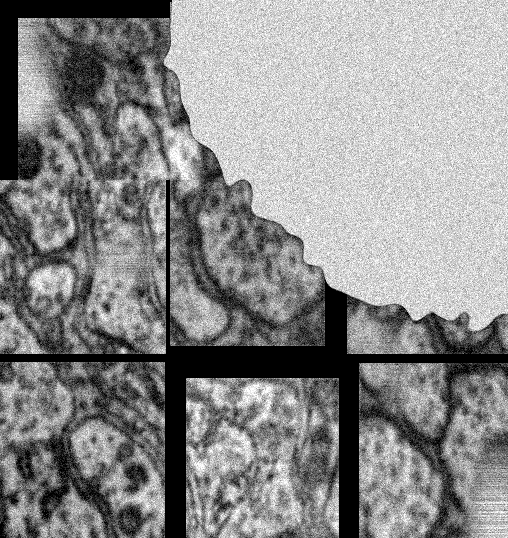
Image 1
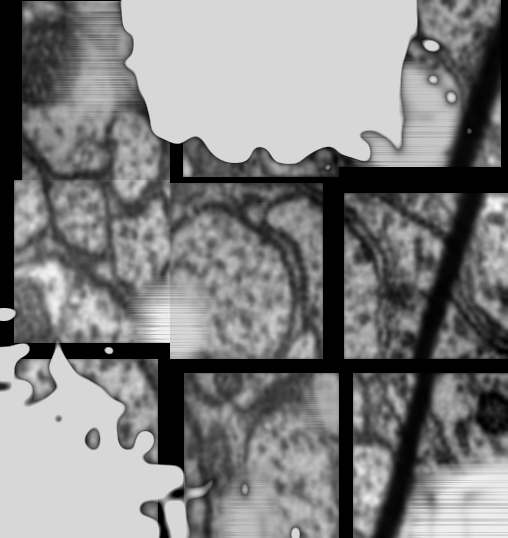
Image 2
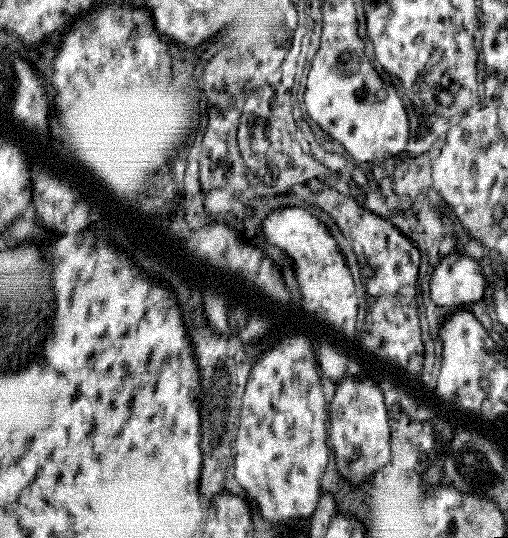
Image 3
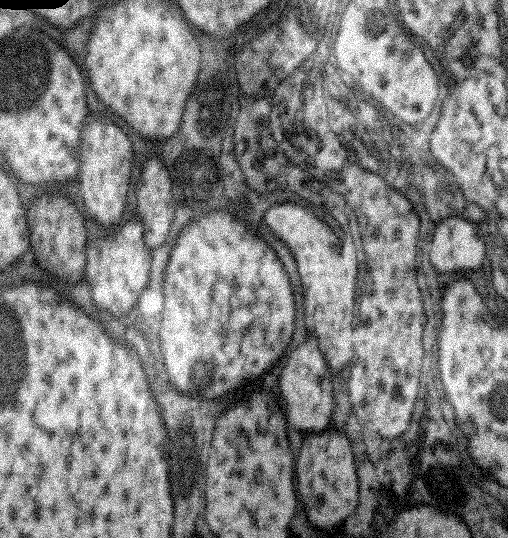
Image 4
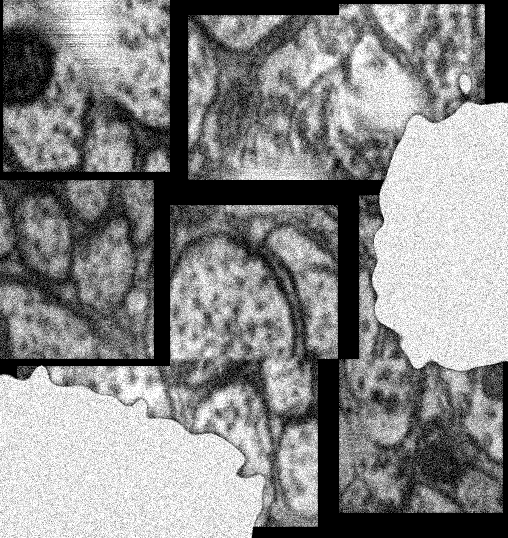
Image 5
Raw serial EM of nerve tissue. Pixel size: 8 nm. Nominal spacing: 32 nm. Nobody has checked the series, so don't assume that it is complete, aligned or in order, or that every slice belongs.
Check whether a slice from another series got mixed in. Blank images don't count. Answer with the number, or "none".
none

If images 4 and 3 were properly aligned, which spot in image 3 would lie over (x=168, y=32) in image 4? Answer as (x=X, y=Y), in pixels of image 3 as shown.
(x=139, y=42)

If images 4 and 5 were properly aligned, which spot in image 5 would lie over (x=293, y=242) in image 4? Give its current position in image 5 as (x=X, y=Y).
(x=293, y=266)

